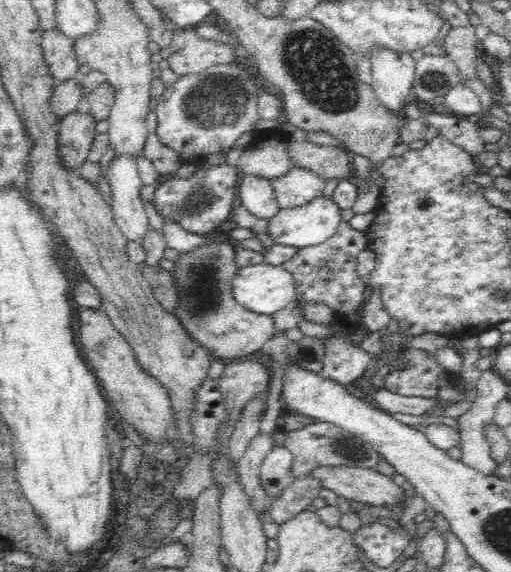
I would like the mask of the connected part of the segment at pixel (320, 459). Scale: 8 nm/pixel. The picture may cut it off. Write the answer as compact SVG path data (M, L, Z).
M317 422L312 426L289 432L286 440L284 440L284 447L292 453L293 461L290 474L293 474L296 478L308 475L312 468L318 468L320 465L348 465L376 469L378 462L383 459L381 454L378 454L374 447L364 442L364 440L345 432L334 424L326 424L324 422Z

